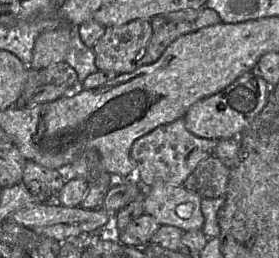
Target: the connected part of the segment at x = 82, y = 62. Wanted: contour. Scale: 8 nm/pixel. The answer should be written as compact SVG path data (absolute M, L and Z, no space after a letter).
M78 25L71 26L71 41L70 49L65 57L64 62L68 63L75 69L78 75L79 85L90 74L93 74L99 69L95 64L95 52L93 48L87 47L80 37L80 31Z

